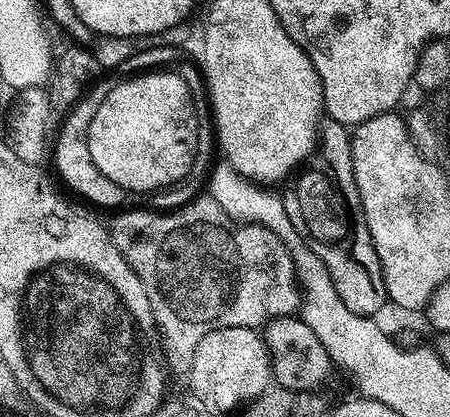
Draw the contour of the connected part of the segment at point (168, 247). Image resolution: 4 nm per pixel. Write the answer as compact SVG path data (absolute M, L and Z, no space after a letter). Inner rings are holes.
M199 196L180 210L171 210L169 212L159 212L153 208L146 210L130 210L118 212L114 218L114 223L109 223L110 239L114 242L114 247L122 254L123 260L130 265L130 270L136 272L140 284L144 284L144 292L148 294L148 304L154 317L157 337L162 337L162 350L164 362L167 367L170 366L176 373L185 375L192 364L192 356L200 344L200 340L208 332L228 328L229 326L248 326L251 328L265 327L266 323L272 318L285 318L293 315L300 304L300 288L296 283L294 273L294 262L290 259L290 254L286 250L286 245L270 230L263 226L251 226L249 224L238 225L233 222L229 214L226 214L209 196Z

